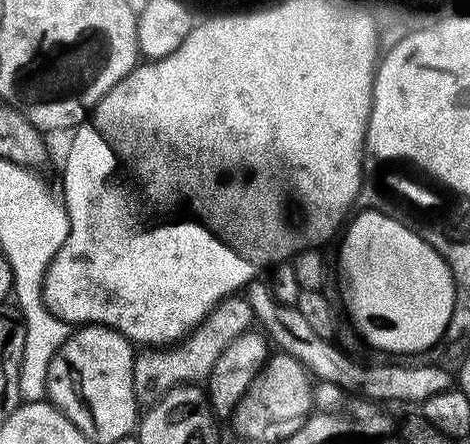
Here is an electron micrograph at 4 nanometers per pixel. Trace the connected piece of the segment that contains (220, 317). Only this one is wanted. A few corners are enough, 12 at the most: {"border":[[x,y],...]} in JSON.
{"border":[[230,295],[185,339],[139,350],[132,389],[149,405],[209,380],[220,353],[254,326]]}

